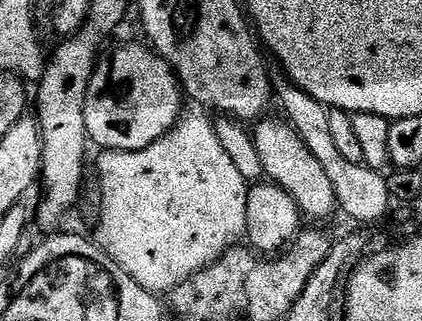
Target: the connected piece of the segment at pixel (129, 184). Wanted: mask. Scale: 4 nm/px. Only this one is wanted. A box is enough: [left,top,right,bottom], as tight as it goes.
[94,112,249,295]

